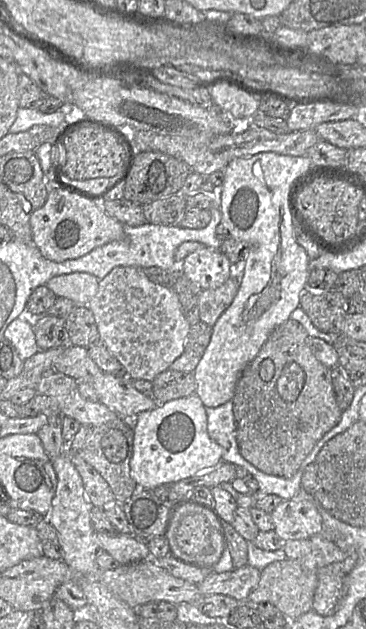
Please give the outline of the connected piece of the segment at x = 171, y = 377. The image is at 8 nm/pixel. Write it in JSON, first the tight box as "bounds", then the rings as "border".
{"bounds":[153,369,195,405],"border":[[[167,369],[153,380],[153,398],[158,405],[195,394],[194,372],[180,372]]]}

